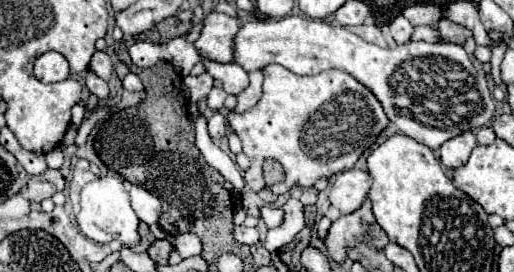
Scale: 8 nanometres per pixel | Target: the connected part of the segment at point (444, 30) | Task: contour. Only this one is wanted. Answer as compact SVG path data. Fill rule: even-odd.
M439 20L437 22L439 30L441 30L441 36L445 42L453 42L453 44L463 44L467 36L471 36L471 32L459 24L453 24L449 20Z

